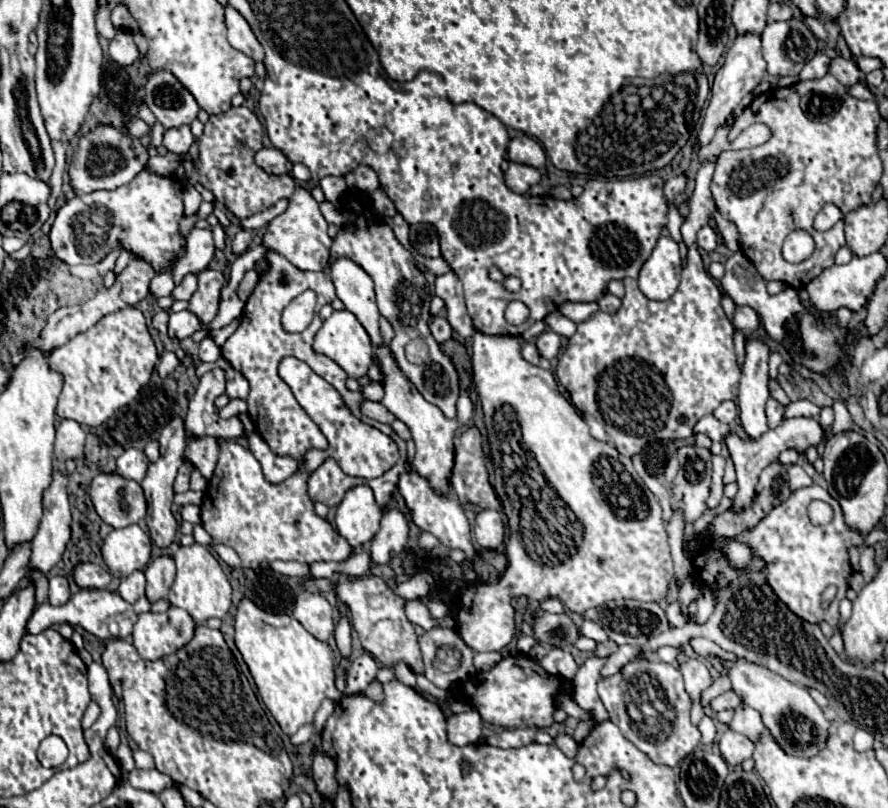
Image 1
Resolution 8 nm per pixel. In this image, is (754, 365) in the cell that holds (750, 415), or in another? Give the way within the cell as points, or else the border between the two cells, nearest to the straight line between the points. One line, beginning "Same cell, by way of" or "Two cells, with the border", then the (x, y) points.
Same cell, by way of (752, 382)

